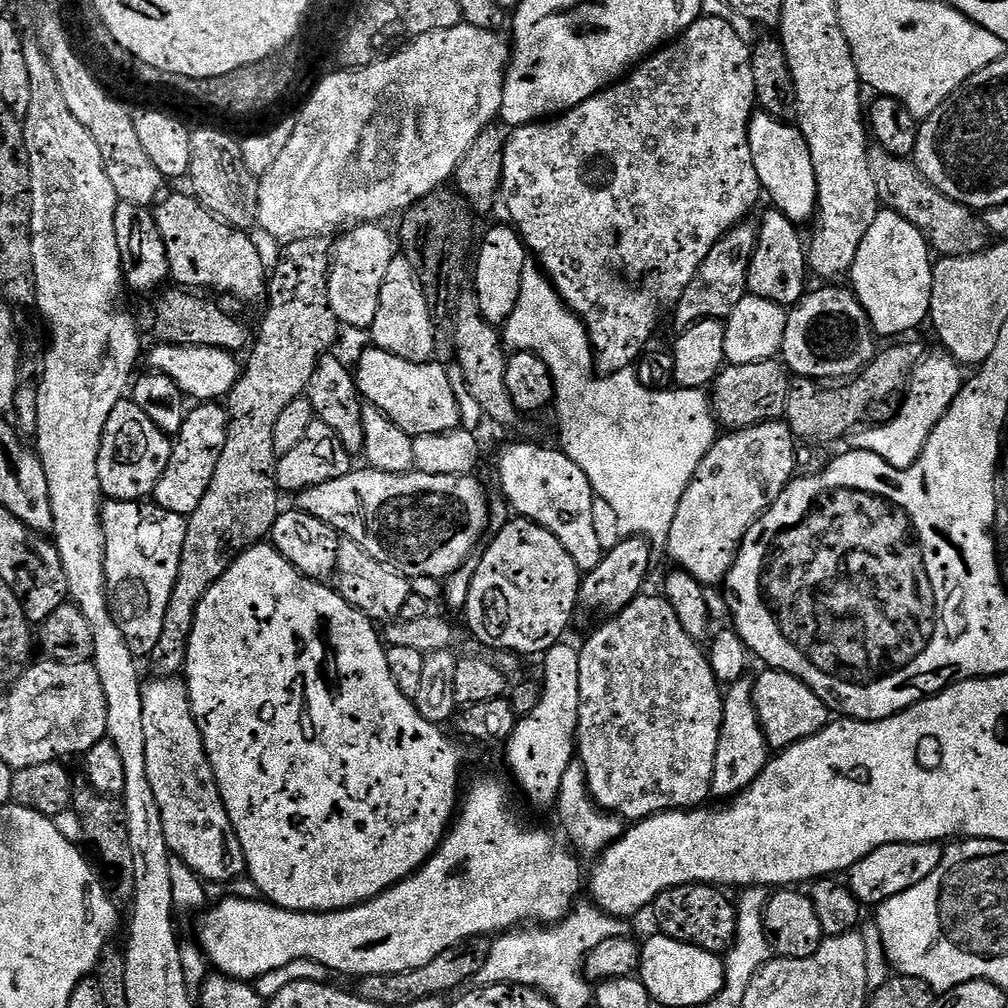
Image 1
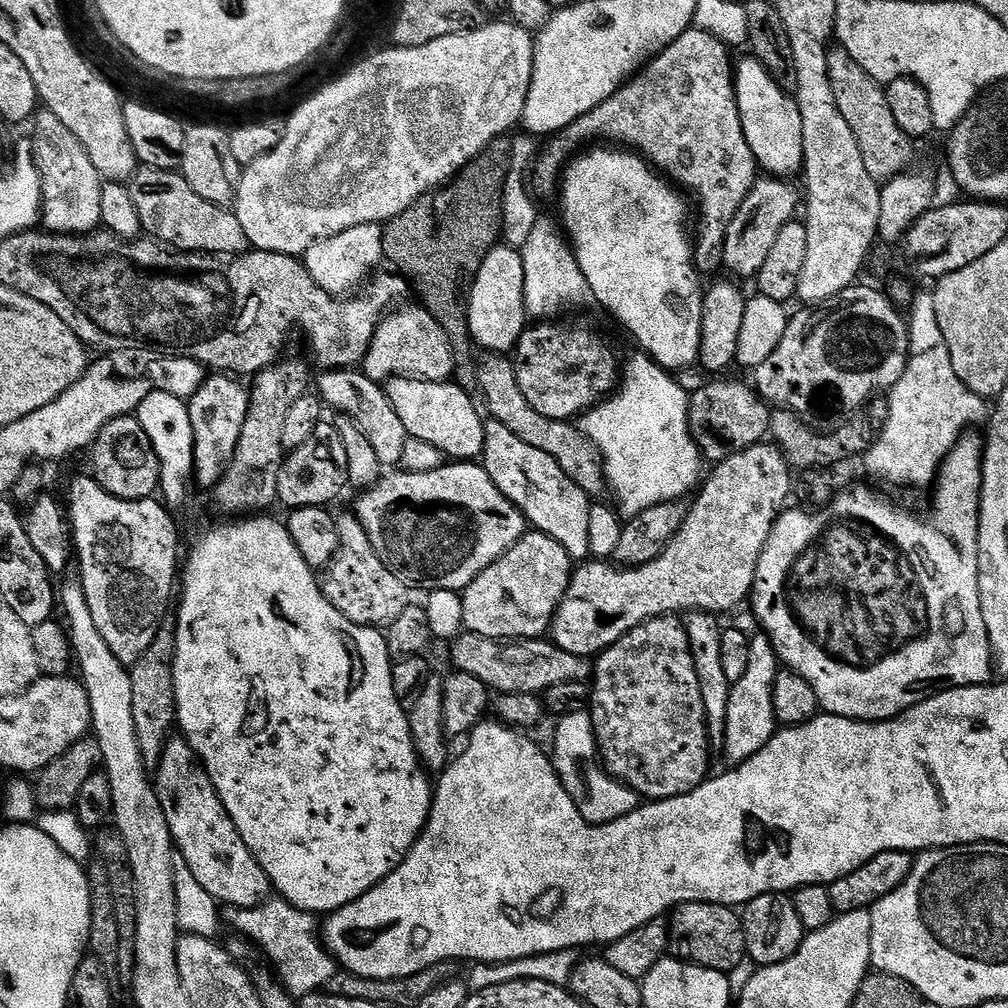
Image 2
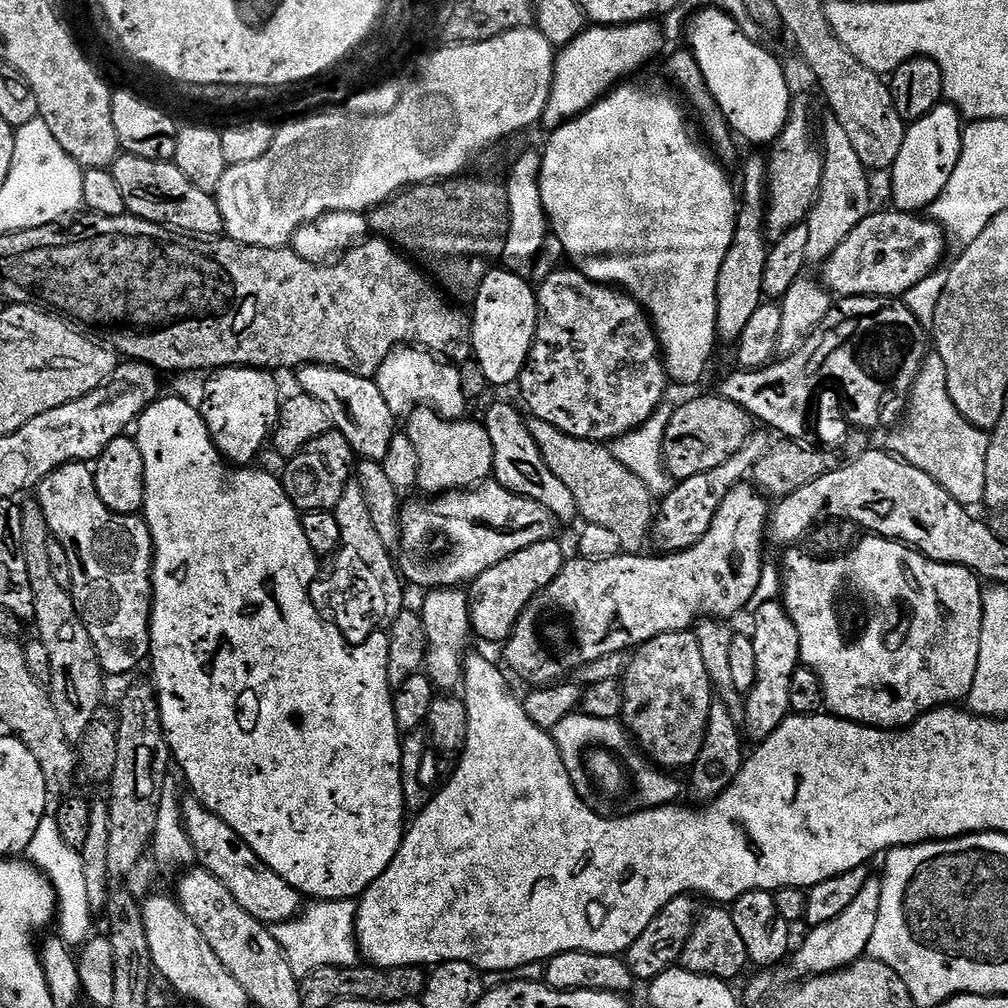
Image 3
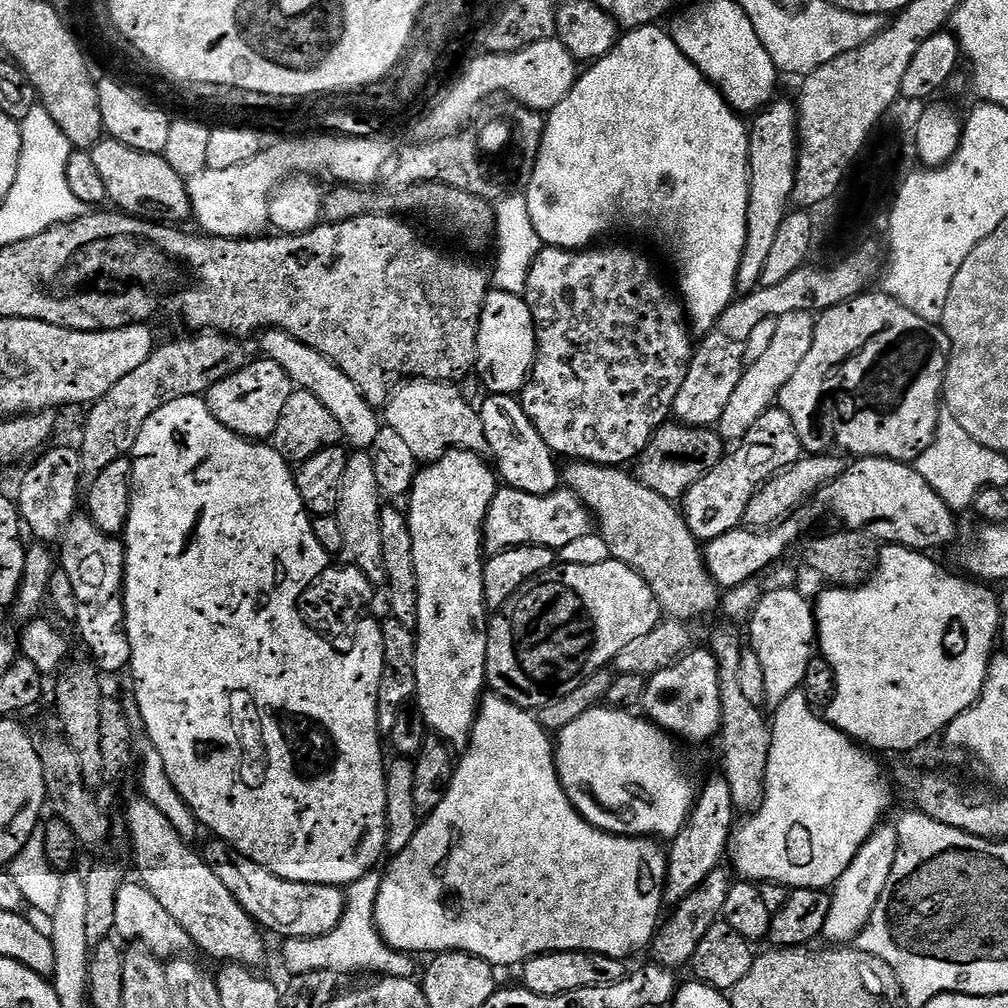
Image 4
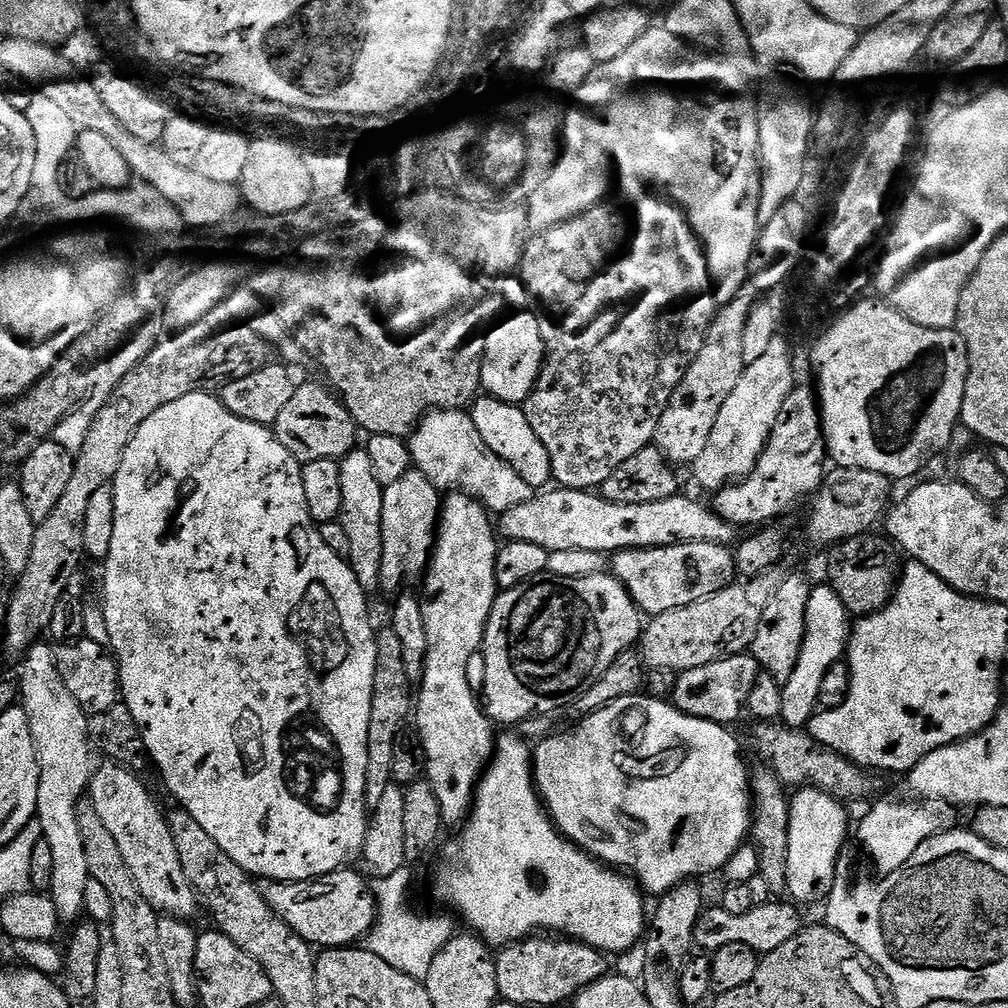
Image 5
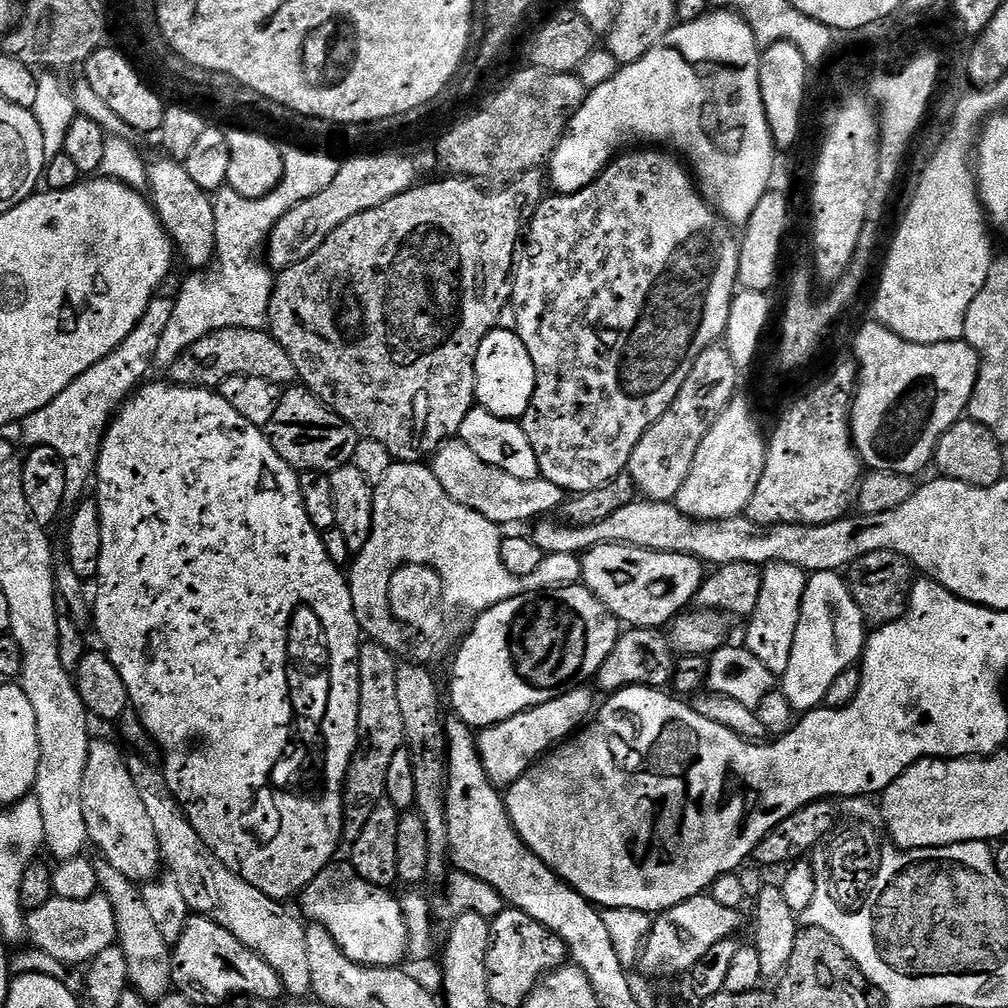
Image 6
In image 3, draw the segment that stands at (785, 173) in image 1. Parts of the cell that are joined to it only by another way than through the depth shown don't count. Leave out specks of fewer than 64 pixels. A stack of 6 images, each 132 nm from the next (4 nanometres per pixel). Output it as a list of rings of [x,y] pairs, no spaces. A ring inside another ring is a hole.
[[[701,7],[686,25],[687,47],[698,62],[714,102],[728,120],[728,127],[741,141],[768,146],[786,126],[794,92],[788,89],[783,66],[747,35],[730,13],[716,7]]]

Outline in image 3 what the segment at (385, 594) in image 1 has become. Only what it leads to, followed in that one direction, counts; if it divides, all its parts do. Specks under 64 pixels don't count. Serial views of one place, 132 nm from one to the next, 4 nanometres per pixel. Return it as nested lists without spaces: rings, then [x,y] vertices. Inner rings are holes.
[[[353,482],[342,490],[342,498],[334,509],[338,518],[338,530],[340,531],[341,546],[337,551],[339,556],[352,556],[352,564],[360,564],[360,568],[376,568],[376,572],[388,572],[388,596],[316,596],[316,602],[320,608],[332,609],[328,618],[339,631],[353,643],[361,645],[376,631],[381,631],[392,624],[393,619],[404,609],[404,582],[397,568],[393,553],[378,538],[378,530],[374,530],[374,522],[370,518],[370,506],[366,502],[364,486],[359,482]],[[366,540],[363,548],[360,543]],[[346,628],[346,630],[342,630]]]

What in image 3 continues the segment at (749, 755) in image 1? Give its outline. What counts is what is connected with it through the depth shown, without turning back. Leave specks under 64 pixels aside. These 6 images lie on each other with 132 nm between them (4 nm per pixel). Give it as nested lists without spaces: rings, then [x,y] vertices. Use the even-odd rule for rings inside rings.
[[[779,599],[768,600],[765,604],[757,603],[756,625],[750,629],[754,642],[754,654],[758,654],[758,678],[754,686],[744,696],[743,727],[749,741],[763,742],[782,726],[782,722],[792,712],[790,690],[794,682],[794,670],[801,667],[798,626],[790,618]]]

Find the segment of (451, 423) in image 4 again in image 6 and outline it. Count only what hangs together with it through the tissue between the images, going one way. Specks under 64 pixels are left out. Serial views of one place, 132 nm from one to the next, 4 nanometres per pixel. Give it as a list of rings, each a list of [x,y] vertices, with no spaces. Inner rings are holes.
[[[453,438],[441,446],[435,456],[431,457],[430,467],[434,478],[442,482],[442,490],[446,490],[446,494],[450,494],[454,502],[482,514],[482,518],[498,526],[520,524],[523,520],[532,520],[535,516],[546,515],[547,512],[555,513],[566,499],[564,491],[554,486],[554,482],[543,478],[513,478],[506,474],[506,470],[498,470],[482,462],[482,458],[478,458],[478,454],[474,454],[474,450],[470,450],[470,446],[466,446],[459,438]]]

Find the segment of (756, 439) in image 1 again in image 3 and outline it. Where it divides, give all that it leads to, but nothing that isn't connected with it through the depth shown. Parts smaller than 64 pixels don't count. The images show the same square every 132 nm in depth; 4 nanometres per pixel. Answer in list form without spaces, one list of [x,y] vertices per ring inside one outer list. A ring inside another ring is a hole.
[[[741,482],[722,498],[718,514],[714,514],[714,522],[710,522],[710,530],[706,530],[694,546],[683,548],[681,552],[668,552],[664,556],[621,554],[605,560],[569,559],[558,578],[522,610],[512,635],[503,645],[507,671],[532,684],[528,686],[552,686],[563,681],[567,672],[574,674],[586,666],[586,662],[594,662],[605,654],[635,650],[647,640],[658,638],[658,634],[689,631],[701,618],[738,615],[757,599],[756,591],[764,576],[764,540],[766,544],[770,519],[767,502],[765,493],[755,483]]]

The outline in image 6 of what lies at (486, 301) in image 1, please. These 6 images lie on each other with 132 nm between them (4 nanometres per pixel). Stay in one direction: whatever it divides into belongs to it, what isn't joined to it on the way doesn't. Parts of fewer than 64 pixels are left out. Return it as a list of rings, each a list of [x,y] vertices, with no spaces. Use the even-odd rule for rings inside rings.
[[[493,328],[482,346],[478,346],[476,359],[476,404],[503,420],[523,421],[526,410],[534,398],[536,371],[530,358],[530,350],[522,342],[519,334]]]

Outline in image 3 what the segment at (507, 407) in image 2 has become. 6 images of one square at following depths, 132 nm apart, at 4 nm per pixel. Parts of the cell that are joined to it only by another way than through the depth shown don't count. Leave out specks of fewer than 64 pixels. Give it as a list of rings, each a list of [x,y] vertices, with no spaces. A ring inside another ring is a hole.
[[[532,418],[528,429],[550,470],[566,485],[566,490],[574,494],[576,511],[584,524],[603,526],[618,538],[621,553],[640,554],[645,551],[644,543],[653,535],[657,505],[654,493],[618,458],[614,458],[611,447],[599,440],[574,438],[550,422]]]

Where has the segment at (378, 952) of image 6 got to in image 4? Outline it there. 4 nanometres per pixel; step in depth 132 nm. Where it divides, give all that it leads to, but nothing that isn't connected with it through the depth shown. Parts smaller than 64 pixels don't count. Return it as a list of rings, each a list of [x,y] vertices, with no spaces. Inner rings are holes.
[[[212,838],[209,841],[209,844],[202,848],[205,862],[212,867],[214,874],[218,874],[218,878],[224,883],[226,890],[230,890],[230,894],[234,894],[238,906],[242,906],[242,910],[246,910],[246,914],[250,914],[250,918],[256,921],[265,933],[273,932],[274,935],[280,936],[279,938],[314,938],[334,930],[334,926],[338,926],[344,913],[346,899],[343,887],[334,884],[303,884],[283,880],[278,878],[278,874],[266,870],[266,866],[258,866],[258,862],[246,858],[246,854],[242,854],[226,841],[219,838]]]

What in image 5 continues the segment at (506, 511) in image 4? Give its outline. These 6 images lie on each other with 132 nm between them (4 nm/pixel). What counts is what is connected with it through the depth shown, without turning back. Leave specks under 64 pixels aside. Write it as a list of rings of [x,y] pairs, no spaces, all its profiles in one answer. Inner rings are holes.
[[[557,487],[555,491],[533,495],[531,500],[522,502],[522,506],[514,506],[514,510],[503,513],[498,520],[503,539],[534,542],[534,546],[542,546],[548,553],[558,550],[594,550],[605,554],[615,554],[630,548],[661,548],[690,542],[732,546],[738,540],[735,524],[726,523],[709,505],[707,508],[685,494],[662,498],[658,502],[619,504],[604,499],[592,490]]]

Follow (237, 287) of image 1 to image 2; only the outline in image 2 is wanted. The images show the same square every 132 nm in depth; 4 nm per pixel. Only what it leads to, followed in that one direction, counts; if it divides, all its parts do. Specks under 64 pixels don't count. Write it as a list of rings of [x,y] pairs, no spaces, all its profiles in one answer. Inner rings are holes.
[[[141,167],[128,184],[130,198],[138,206],[140,227],[177,252],[207,252],[214,256],[238,256],[249,251],[246,230],[238,222],[235,211],[219,208],[214,202],[194,194],[190,182],[179,171],[167,172],[157,168]]]

